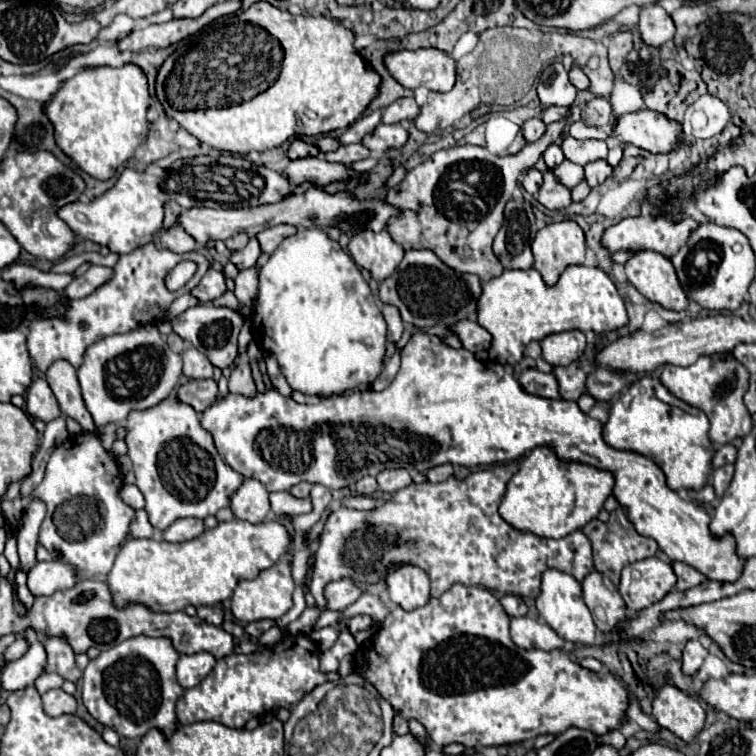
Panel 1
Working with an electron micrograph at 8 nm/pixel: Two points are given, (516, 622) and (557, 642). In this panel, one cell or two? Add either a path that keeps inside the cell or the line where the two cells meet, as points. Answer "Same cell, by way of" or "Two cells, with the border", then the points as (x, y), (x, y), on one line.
Same cell, by way of (553, 640)

